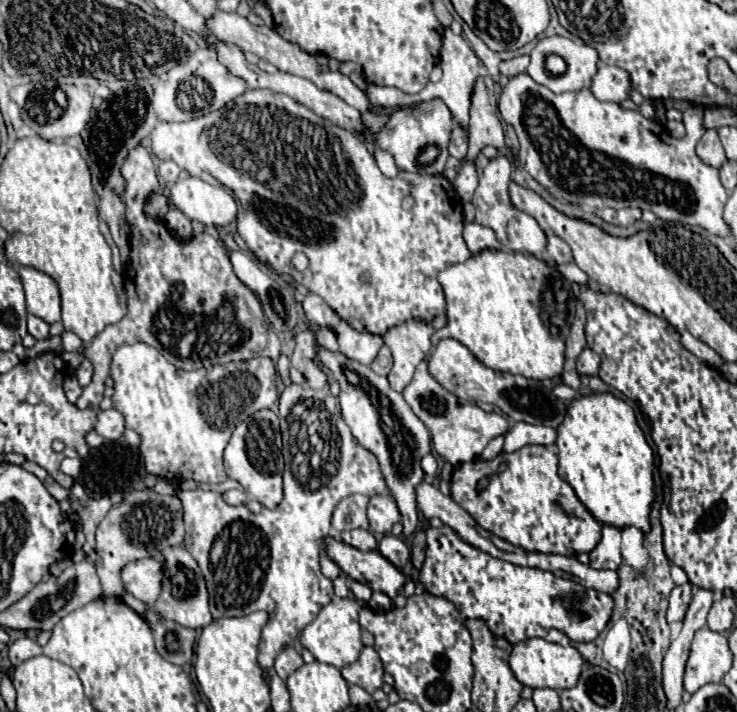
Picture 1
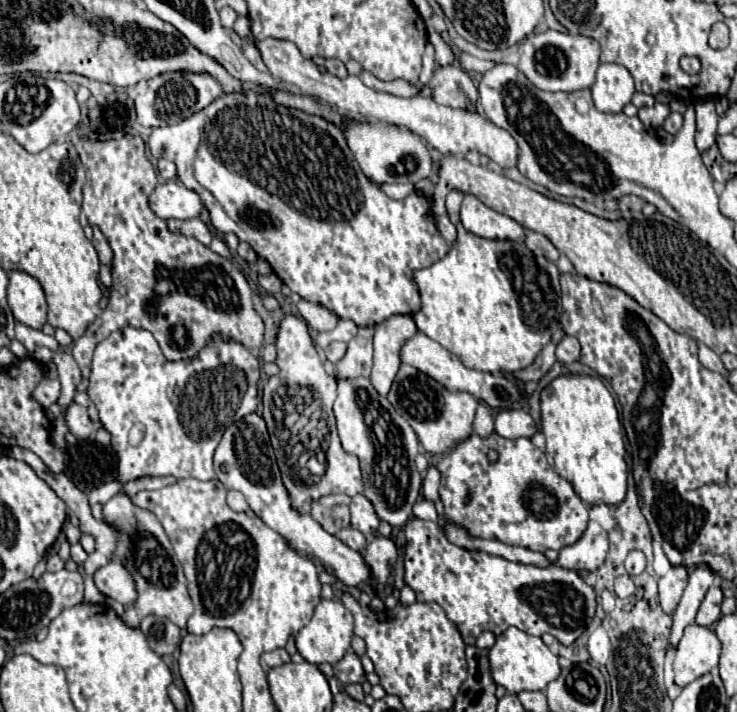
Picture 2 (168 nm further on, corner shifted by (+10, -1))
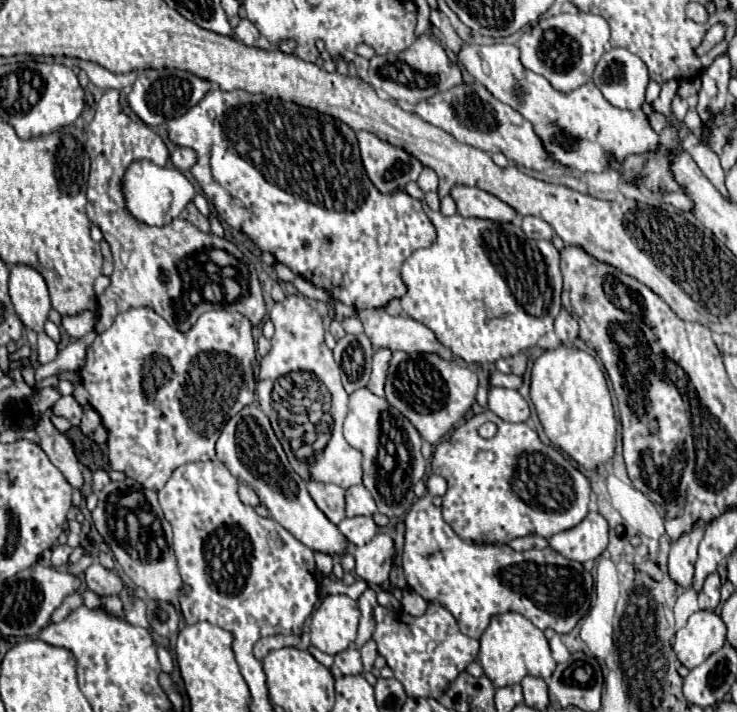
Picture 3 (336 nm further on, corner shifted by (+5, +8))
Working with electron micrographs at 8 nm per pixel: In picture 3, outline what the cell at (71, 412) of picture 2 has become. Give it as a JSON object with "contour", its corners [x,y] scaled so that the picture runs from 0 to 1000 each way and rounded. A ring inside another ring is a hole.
{"contour":[[[83,556],[83,559],[75,565],[72,579],[75,579],[77,584],[91,587],[99,598],[107,598],[107,596],[110,596],[110,584],[113,584],[113,570],[110,570],[99,556]]]}

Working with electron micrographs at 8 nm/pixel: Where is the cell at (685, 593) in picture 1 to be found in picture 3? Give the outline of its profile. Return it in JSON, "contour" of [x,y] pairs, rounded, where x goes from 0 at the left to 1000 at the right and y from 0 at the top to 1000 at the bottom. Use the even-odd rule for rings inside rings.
{"contour":[[[943,736],[940,747],[927,750],[921,758],[916,758],[910,764],[910,775],[908,775],[908,812],[927,823],[935,826],[938,823],[938,812],[940,812],[940,795],[946,787],[946,767],[954,756],[954,736]]]}

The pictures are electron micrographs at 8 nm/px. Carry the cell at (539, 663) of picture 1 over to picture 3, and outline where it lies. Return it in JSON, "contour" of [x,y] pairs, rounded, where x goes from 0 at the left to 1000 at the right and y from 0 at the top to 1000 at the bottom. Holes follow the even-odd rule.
{"contour":[[[701,860],[669,865],[666,876],[661,879],[650,902],[653,902],[653,910],[650,910],[653,935],[658,941],[658,949],[666,952],[672,963],[704,961],[712,949],[745,955],[756,935],[737,885],[731,885],[720,871],[715,871]]]}

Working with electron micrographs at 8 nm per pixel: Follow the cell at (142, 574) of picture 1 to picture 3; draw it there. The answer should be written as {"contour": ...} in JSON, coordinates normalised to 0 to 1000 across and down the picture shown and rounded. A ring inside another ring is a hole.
{"contour":[[[126,789],[115,801],[115,817],[118,817],[118,826],[132,831],[134,837],[164,834],[170,829],[170,820],[167,820],[161,803],[159,801],[145,801],[134,789]]]}

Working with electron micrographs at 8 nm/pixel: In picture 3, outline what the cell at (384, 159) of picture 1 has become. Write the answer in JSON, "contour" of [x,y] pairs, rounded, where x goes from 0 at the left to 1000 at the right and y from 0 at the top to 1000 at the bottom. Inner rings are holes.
{"contour":[[[555,256],[550,268],[571,282],[575,296],[593,320],[590,343],[563,351],[547,371],[544,385],[552,399],[552,413],[544,419],[544,430],[552,444],[582,458],[601,486],[612,489],[617,500],[636,511],[669,511],[680,503],[693,503],[710,492],[718,492],[742,463],[750,463],[750,452],[761,438],[764,393],[758,379],[758,354],[748,340],[718,334],[715,362],[715,331],[701,315],[628,306],[623,301],[607,306],[579,289],[575,270],[564,256]]]}

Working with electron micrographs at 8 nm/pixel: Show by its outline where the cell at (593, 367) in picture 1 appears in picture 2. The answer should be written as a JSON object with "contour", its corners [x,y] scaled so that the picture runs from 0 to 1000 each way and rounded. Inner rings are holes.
{"contour":[[[765,471],[760,476],[760,482],[754,485],[754,504],[760,510],[779,510],[779,507],[784,507],[784,501],[787,501],[784,476],[773,473],[773,471]]]}

